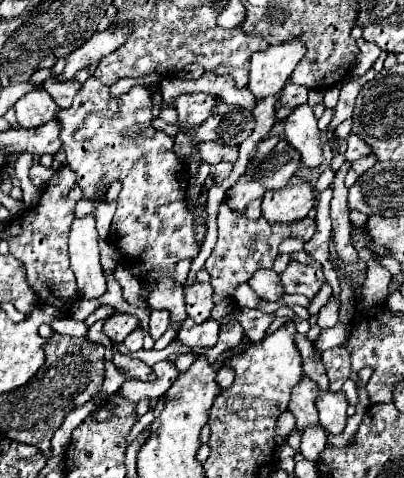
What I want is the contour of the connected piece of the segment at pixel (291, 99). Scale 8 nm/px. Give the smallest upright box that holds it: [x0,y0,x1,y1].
[276,83,308,119]

